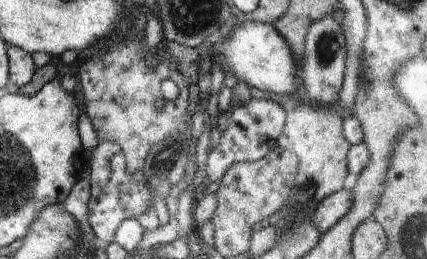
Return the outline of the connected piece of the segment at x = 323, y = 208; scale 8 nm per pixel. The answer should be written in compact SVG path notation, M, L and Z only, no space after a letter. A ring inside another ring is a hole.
M341 189L332 195L321 199L316 206L311 222L321 235L333 228L346 212L349 212L352 203L352 192Z

